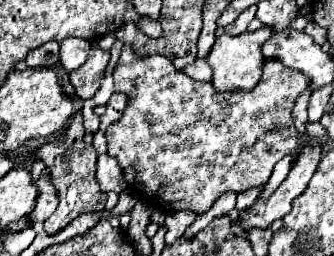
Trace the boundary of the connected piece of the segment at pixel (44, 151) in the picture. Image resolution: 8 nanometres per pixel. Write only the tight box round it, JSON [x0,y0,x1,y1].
[35,111,107,235]

